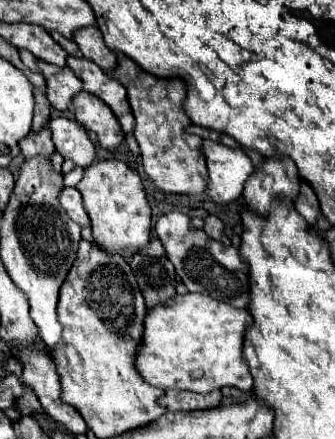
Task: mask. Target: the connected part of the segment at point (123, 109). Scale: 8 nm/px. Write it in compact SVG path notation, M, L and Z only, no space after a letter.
M69 57L67 65L83 81L83 91L93 93L95 97L99 97L101 101L105 101L111 107L111 111L115 113L115 117L117 117L123 133L131 135L133 129L135 129L135 119L133 119L131 107L127 103L127 91L123 89L123 85L117 79L111 79L93 61Z

